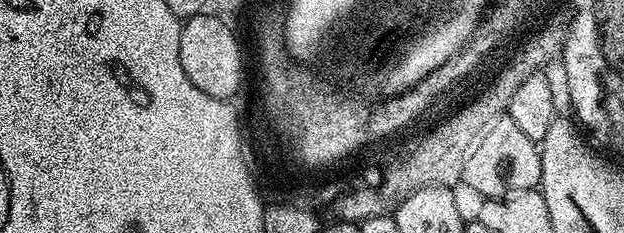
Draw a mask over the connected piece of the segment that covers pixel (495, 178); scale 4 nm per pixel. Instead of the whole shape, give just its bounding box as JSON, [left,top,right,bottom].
[461,116,542,198]

